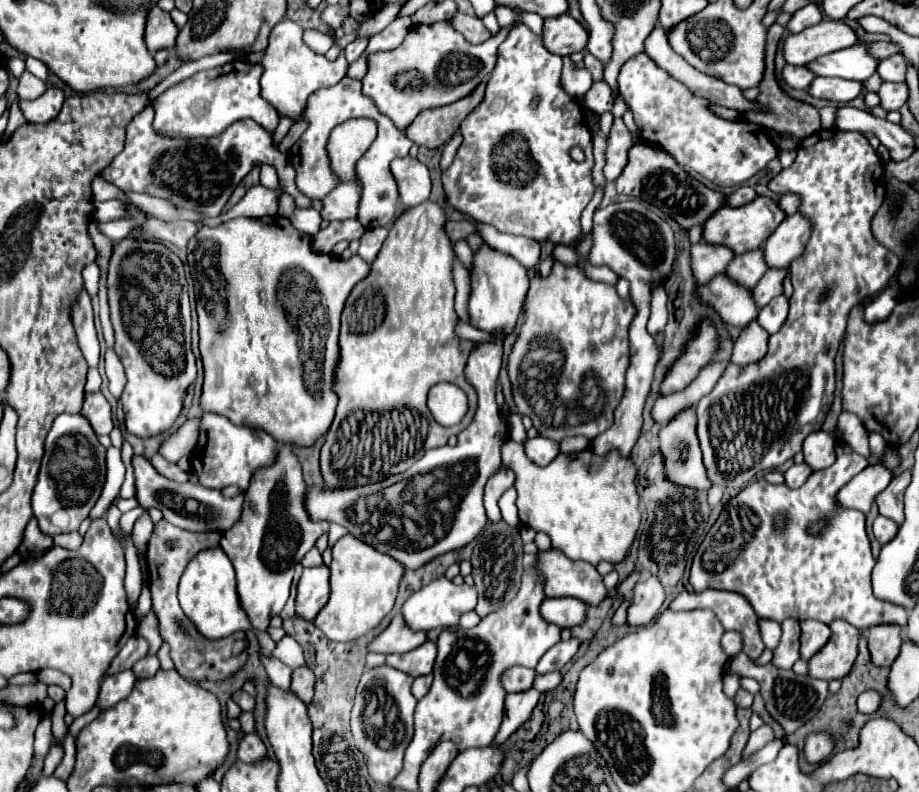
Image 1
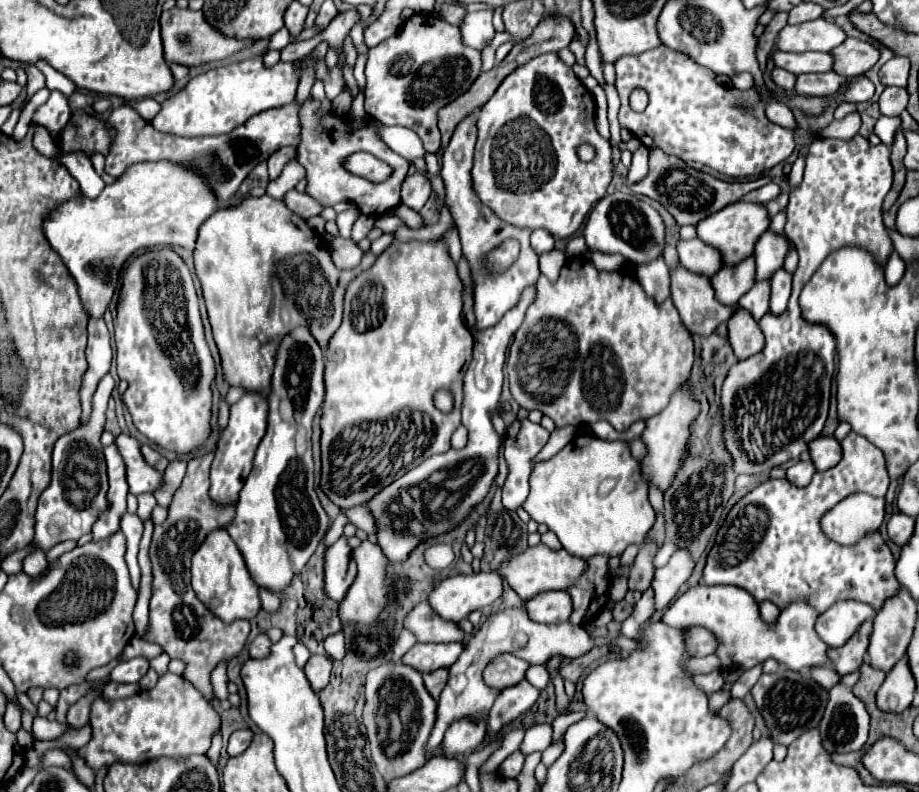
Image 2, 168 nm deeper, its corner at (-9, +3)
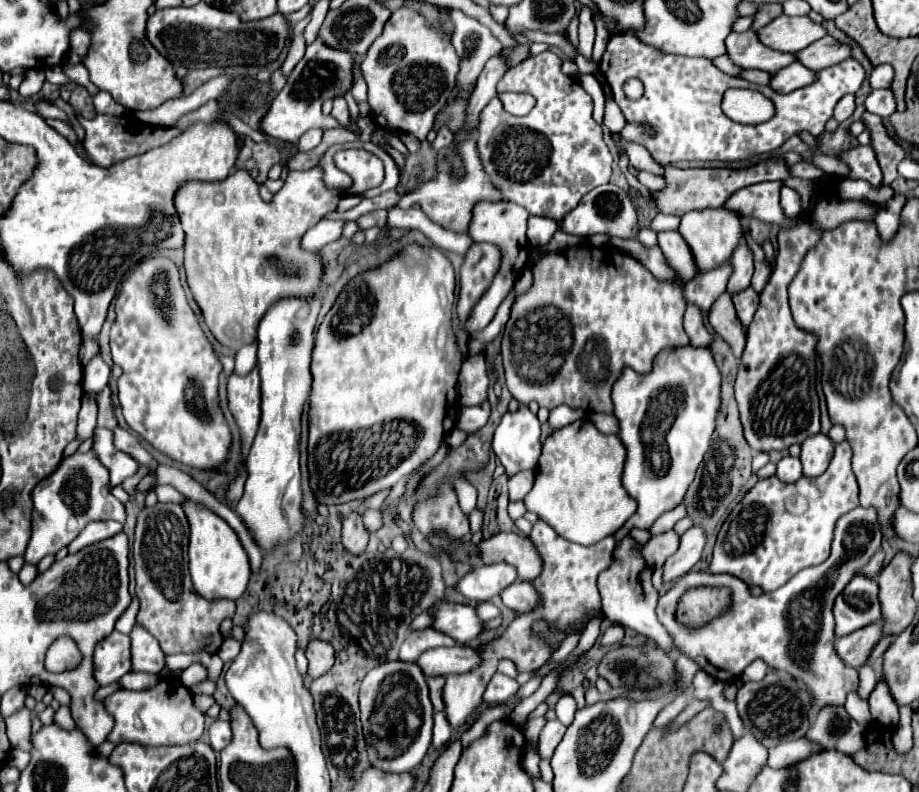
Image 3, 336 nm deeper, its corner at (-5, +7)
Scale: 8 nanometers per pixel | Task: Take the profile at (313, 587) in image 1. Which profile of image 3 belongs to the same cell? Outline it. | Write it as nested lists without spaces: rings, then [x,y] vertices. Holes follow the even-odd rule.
[[[351,513],[345,521],[343,521],[343,533],[341,533],[341,543],[343,549],[351,555],[361,555],[367,547],[369,541],[369,533],[363,527],[363,521],[357,513]]]

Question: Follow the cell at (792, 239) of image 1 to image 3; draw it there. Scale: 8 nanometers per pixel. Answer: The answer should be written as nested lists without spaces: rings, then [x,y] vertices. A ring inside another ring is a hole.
[[[741,241],[731,257],[733,263],[733,277],[729,279],[729,293],[737,293],[745,287],[751,285],[751,277],[753,277],[753,251],[749,249],[749,245],[745,241]]]

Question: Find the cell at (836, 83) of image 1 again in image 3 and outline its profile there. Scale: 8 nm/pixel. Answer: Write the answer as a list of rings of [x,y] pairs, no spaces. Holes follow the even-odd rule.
[[[795,61],[793,65],[789,65],[789,69],[781,69],[779,73],[775,73],[773,83],[769,83],[769,85],[775,91],[791,93],[791,91],[811,85],[815,81],[817,81],[817,73],[813,69],[807,69],[803,63]]]

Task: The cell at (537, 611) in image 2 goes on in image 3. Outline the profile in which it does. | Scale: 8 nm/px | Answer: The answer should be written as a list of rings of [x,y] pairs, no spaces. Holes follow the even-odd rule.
[[[515,581],[513,585],[509,585],[501,593],[501,599],[503,599],[505,607],[509,607],[517,613],[529,613],[541,603],[539,591],[531,583],[525,583],[525,581],[519,581],[519,583]]]

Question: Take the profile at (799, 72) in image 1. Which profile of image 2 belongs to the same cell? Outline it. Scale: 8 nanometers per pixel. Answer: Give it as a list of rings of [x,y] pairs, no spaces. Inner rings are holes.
[[[773,69],[773,71],[771,71],[771,81],[773,81],[777,87],[781,87],[781,89],[791,91],[793,85],[795,85],[795,75],[789,73],[789,71],[785,71],[785,69]]]

